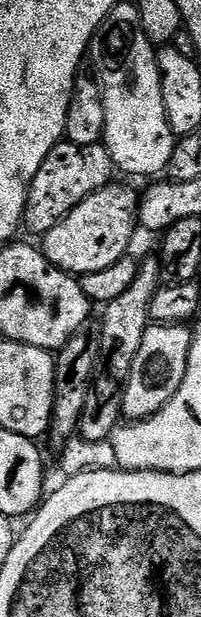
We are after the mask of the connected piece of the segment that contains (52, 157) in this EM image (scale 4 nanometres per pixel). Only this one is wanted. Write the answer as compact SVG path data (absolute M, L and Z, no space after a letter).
M62 140L46 156L42 168L34 176L28 189L28 199L24 209L23 229L32 234L43 236L50 232L64 217L70 213L86 196L98 192L113 181L114 167L108 150L102 144L79 146L73 142Z

